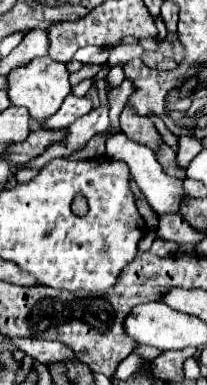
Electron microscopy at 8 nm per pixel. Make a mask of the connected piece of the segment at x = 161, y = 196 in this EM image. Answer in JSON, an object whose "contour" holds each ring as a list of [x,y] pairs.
{"contour":[[[116,135],[116,137],[110,137],[108,139],[106,149],[108,149],[108,157],[110,159],[120,159],[120,161],[126,161],[128,163],[132,177],[136,179],[138,187],[142,189],[144,197],[148,199],[148,203],[152,205],[152,209],[156,211],[156,215],[178,213],[178,203],[182,199],[182,181],[176,179],[176,177],[168,177],[164,173],[164,169],[158,163],[158,159],[154,155],[150,155],[150,147],[140,145],[140,143],[134,143],[126,135]]]}

